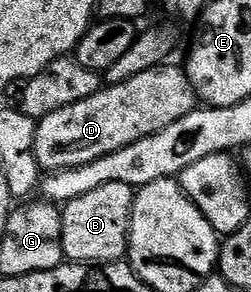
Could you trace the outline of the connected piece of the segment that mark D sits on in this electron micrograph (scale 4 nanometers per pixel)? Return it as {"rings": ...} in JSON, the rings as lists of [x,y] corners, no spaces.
{"rings":[[[164,63],[158,69],[141,71],[141,75],[125,79],[125,83],[100,87],[96,93],[89,95],[89,99],[81,99],[81,103],[69,103],[69,107],[61,107],[61,111],[53,111],[38,118],[35,140],[37,163],[43,171],[93,163],[93,159],[101,159],[113,151],[121,151],[121,147],[129,147],[129,143],[137,143],[137,139],[145,139],[149,135],[157,135],[157,131],[165,131],[165,127],[177,123],[177,119],[189,115],[195,108],[197,98],[182,68],[174,69],[171,63]]]}

